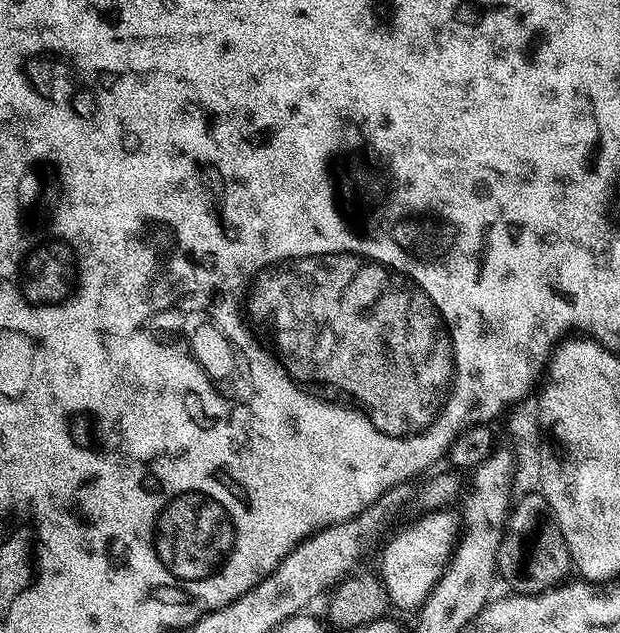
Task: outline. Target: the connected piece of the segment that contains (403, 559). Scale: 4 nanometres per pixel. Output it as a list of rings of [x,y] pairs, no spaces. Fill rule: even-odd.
[[[454,509],[432,510],[419,517],[423,518],[397,531],[383,550],[381,581],[383,589],[387,591],[387,601],[394,609],[396,606],[399,610],[418,611],[442,580],[455,547],[459,544],[461,518]]]

